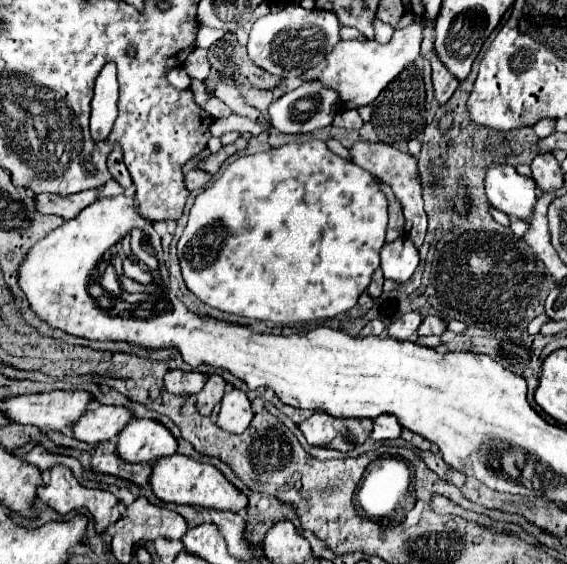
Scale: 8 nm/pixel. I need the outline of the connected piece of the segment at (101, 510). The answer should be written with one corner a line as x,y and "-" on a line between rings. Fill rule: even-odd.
53,466
51,468
51,478
45,486
39,486
37,488
37,496
51,508
55,508
59,514
69,514
69,512
81,512
83,514
89,514
93,520
95,520
95,528
97,532
103,532
109,524
117,522
121,512
119,512
119,500
107,492
107,490
101,490
101,488
85,488
75,476
73,472
67,468
67,466

